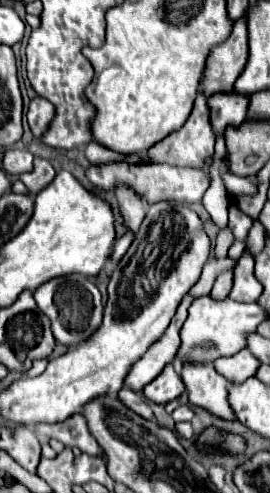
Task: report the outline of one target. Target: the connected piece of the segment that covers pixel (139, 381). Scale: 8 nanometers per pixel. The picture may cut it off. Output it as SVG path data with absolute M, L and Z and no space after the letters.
M184 296L182 304L178 306L166 332L130 366L130 370L124 378L126 388L140 392L146 384L150 384L162 372L162 368L168 362L174 360L174 352L178 350L178 344L180 344L180 328L186 320L186 310L188 310L192 300L194 300L192 296Z

